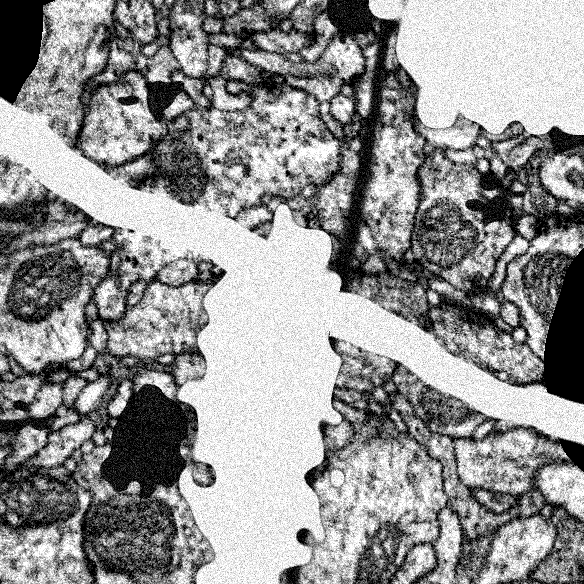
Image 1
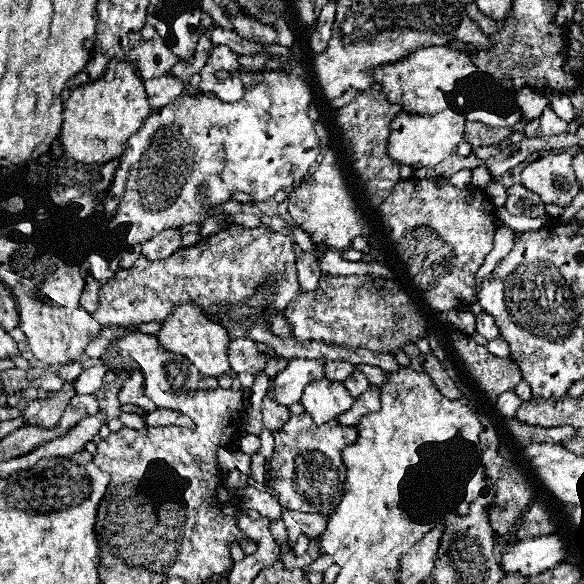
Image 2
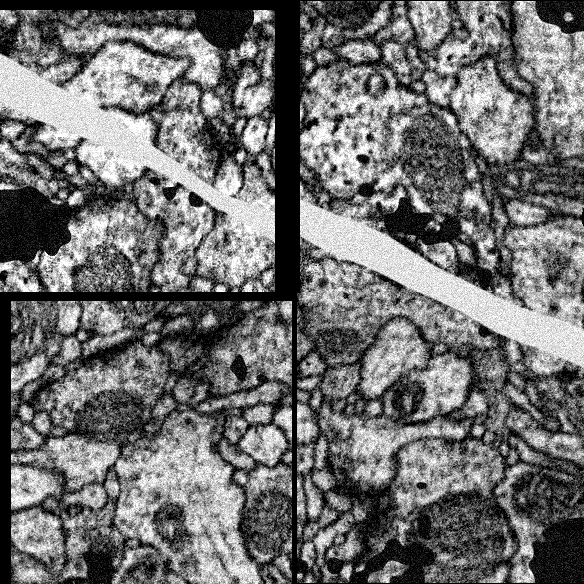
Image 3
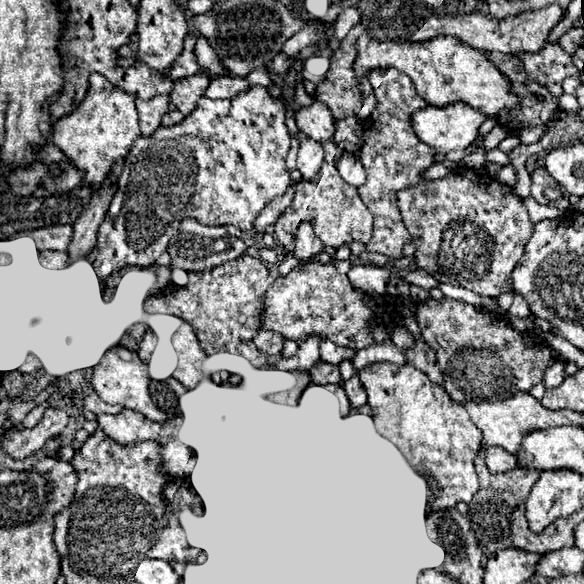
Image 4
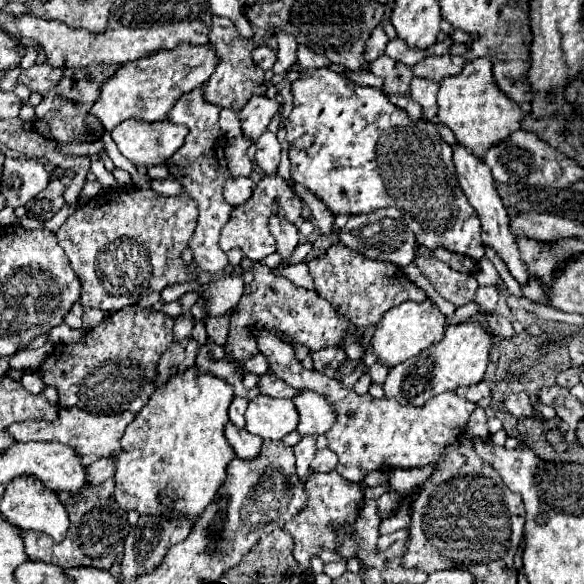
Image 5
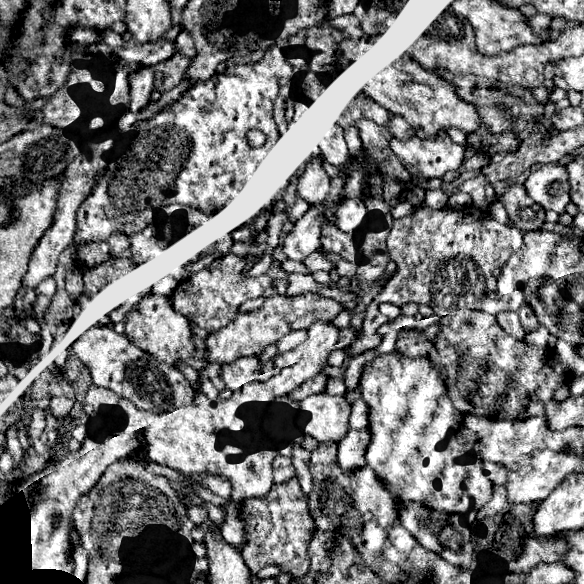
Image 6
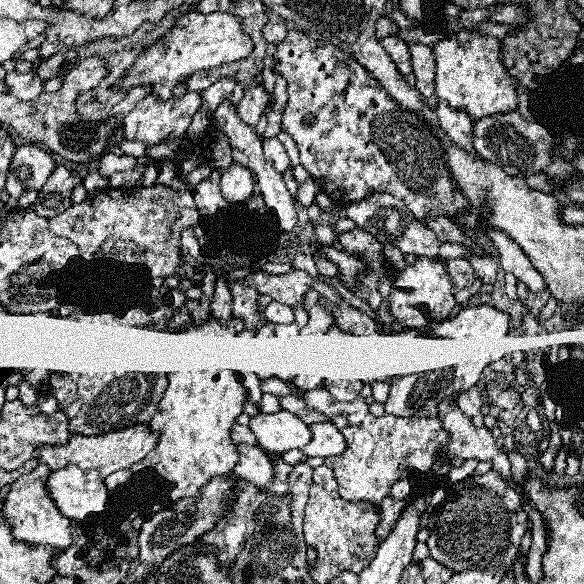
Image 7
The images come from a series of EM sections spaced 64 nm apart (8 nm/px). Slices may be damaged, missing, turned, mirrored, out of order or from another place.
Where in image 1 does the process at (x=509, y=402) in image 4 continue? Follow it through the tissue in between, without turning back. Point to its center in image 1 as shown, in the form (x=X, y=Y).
(x=506, y=463)

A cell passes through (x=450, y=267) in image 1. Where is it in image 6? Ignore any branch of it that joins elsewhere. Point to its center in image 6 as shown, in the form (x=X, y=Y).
(x=452, y=258)

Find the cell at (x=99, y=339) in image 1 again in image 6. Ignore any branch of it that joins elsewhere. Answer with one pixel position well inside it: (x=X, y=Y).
(x=74, y=283)

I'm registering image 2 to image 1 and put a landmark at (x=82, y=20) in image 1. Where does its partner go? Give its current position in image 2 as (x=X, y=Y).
(x=69, y=20)

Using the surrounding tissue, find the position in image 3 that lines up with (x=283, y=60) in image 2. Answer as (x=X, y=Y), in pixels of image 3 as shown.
(x=328, y=56)

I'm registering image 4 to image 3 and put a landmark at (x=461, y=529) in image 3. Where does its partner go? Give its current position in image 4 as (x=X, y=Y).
(x=107, y=520)

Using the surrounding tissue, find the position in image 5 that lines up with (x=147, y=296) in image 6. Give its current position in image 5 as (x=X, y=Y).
(x=429, y=286)

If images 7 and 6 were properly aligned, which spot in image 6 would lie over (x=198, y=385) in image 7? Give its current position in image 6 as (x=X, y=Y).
(x=401, y=369)

